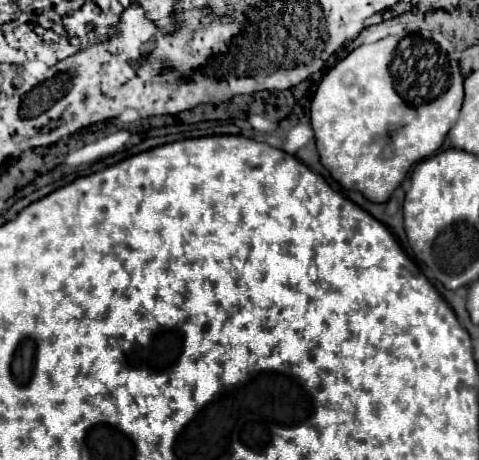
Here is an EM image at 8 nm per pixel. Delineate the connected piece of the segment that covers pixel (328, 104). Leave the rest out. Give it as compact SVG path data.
M415 30L415 32L403 32L403 34L387 36L387 38L379 40L379 42L373 42L373 44L361 44L345 60L341 60L339 64L335 64L327 72L327 76L321 80L321 84L319 84L319 88L317 88L317 92L313 96L313 102L311 102L311 124L313 124L313 130L315 130L321 164L331 172L333 180L337 180L343 188L357 190L371 202L385 202L391 196L391 192L403 182L403 178L409 174L409 170L413 168L415 162L419 162L423 158L429 158L429 156L433 156L439 150L439 146L443 144L449 128L459 118L461 104L463 104L463 76L461 76L461 72L457 68L457 52L455 52L451 42L441 32Z

